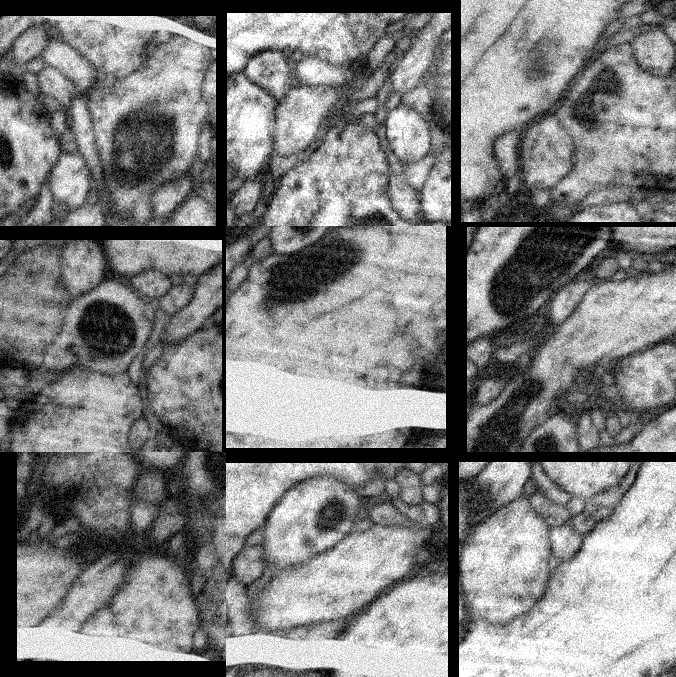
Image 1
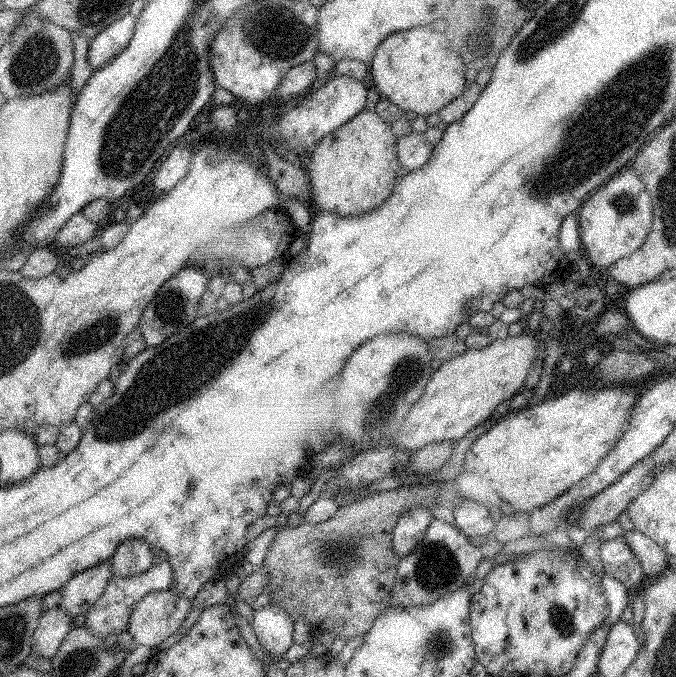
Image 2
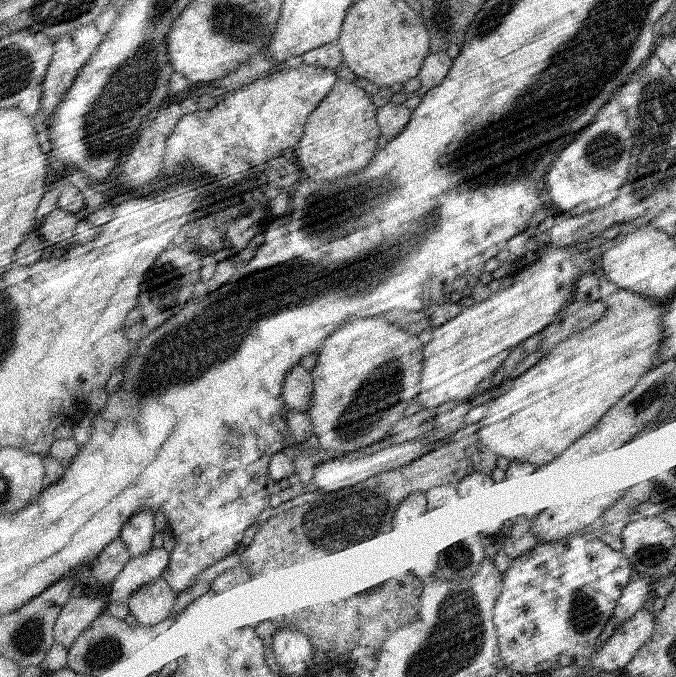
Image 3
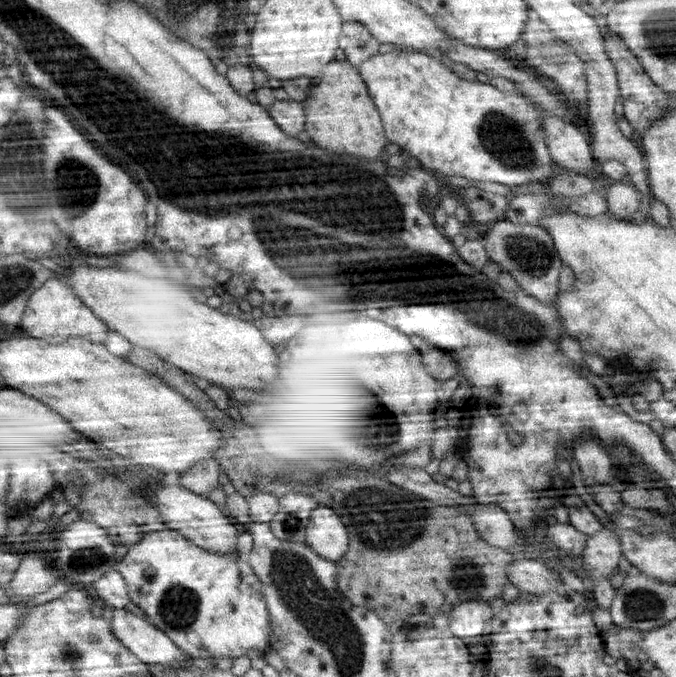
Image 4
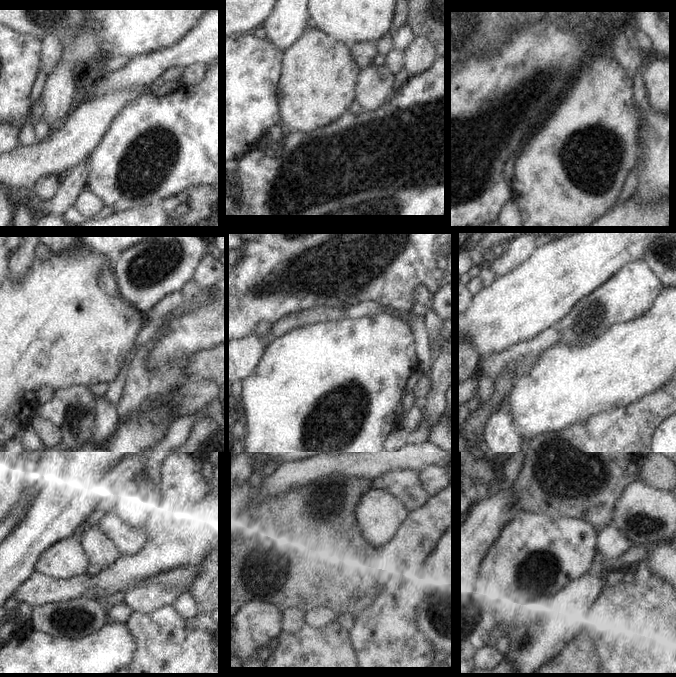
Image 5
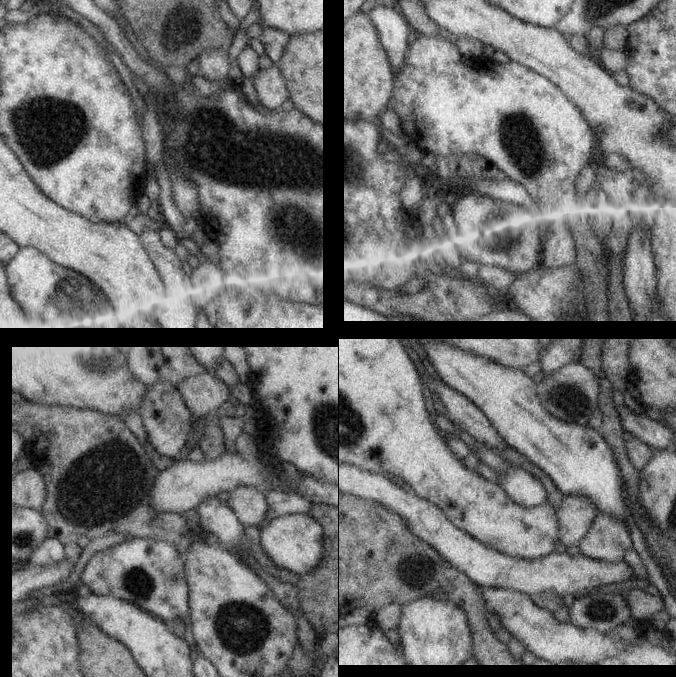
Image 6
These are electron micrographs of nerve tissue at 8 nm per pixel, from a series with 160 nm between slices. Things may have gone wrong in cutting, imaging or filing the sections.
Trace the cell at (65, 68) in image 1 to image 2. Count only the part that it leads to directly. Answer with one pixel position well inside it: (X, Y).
(655, 561)

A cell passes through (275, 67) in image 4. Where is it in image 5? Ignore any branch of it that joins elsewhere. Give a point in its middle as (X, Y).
(348, 0)

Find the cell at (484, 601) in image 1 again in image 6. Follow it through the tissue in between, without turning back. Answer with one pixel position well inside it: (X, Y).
(348, 71)

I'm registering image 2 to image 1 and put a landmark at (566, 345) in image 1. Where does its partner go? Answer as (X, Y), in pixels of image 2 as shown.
(175, 207)

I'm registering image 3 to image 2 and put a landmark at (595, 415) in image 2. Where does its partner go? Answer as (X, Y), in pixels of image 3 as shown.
(581, 366)

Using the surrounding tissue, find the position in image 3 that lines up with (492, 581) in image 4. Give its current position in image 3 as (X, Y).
(268, 628)

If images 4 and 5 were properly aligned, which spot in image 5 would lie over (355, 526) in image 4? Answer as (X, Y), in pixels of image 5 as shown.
(346, 505)

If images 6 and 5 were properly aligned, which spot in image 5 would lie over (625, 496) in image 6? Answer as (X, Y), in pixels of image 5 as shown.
(46, 503)

